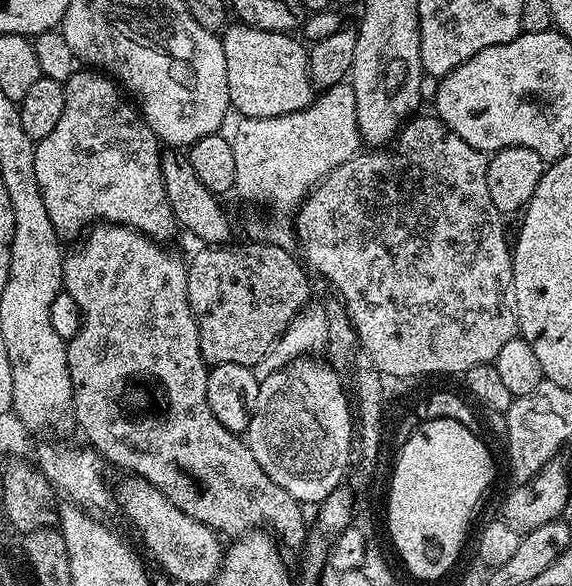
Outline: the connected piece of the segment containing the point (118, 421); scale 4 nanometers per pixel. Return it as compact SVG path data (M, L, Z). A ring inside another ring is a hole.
M96 224L86 230L82 241L83 245L77 246L72 253L70 250L63 258L63 287L69 295L73 295L73 303L77 303L81 318L77 335L67 341L67 366L73 391L73 399L71 400L73 421L74 424L79 424L80 431L87 436L85 438L86 444L94 449L104 462L111 464L112 461L117 468L124 469L122 471L124 474L145 479L153 487L157 487L157 491L164 493L173 503L173 507L185 511L185 515L193 515L193 519L205 523L224 538L234 539L242 537L244 533L264 529L274 534L278 544L284 550L302 550L307 544L309 536L307 521L303 518L304 506L295 501L293 495L289 495L289 491L277 487L277 483L273 483L273 479L269 479L269 475L265 475L261 463L257 463L257 459L253 459L253 451L247 446L246 440L240 434L221 427L221 423L217 423L217 415L213 415L213 411L209 407L209 399L207 398L209 366L201 355L199 323L189 303L187 266L184 258L181 259L177 254L170 253L166 244L157 242L152 237L139 233L136 229L130 229L128 225Z

